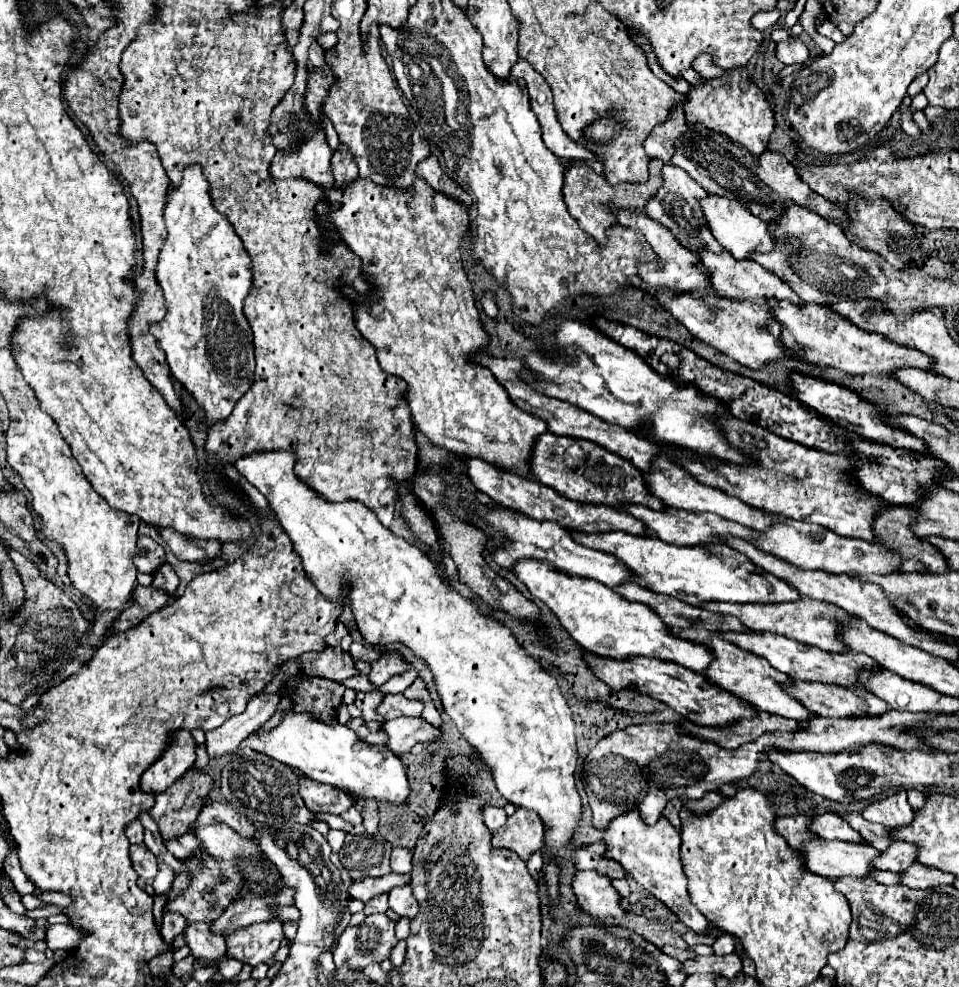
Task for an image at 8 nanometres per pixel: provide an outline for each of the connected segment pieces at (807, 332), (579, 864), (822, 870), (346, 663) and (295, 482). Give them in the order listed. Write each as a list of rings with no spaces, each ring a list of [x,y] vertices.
[[[767,300],[767,304],[773,308],[775,318],[783,326],[781,342],[797,356],[803,356],[809,364],[815,364],[821,368],[837,368],[849,376],[879,374],[883,378],[893,378],[893,370],[909,368],[909,366],[933,370],[933,358],[921,354],[919,350],[893,344],[879,334],[859,330],[855,324],[841,318],[837,312],[827,310],[825,306],[819,306],[819,304],[795,306],[785,300],[781,302]]]
[[[595,842],[595,844],[583,846],[581,850],[577,850],[575,852],[575,868],[577,870],[597,870],[599,874],[609,876],[611,880],[625,878],[623,866],[605,856],[605,844],[603,842]]]
[[[811,840],[799,850],[805,858],[807,870],[837,880],[841,876],[855,876],[867,878],[875,872],[873,858],[877,858],[877,848],[869,844],[855,844],[855,842],[841,842],[841,840]]]
[[[327,646],[323,652],[303,654],[301,668],[303,672],[311,676],[323,676],[323,678],[337,680],[337,682],[359,674],[351,654],[341,650],[339,646]]]
[[[295,450],[253,452],[241,456],[239,462],[235,462],[235,468],[269,500],[297,554],[303,558],[303,570],[309,574],[317,590],[329,600],[339,600],[341,592],[347,588],[345,600],[363,638],[369,644],[403,642],[431,666],[447,716],[467,738],[467,742],[479,752],[481,760],[491,770],[501,796],[507,802],[519,808],[535,810],[541,816],[545,824],[545,840],[541,848],[545,888],[551,904],[559,904],[561,864],[557,862],[557,852],[571,844],[583,814],[581,796],[575,788],[575,722],[567,700],[559,692],[557,680],[549,676],[523,648],[517,646],[515,638],[505,626],[489,616],[481,616],[473,602],[465,600],[455,588],[443,582],[437,566],[425,552],[409,544],[405,538],[395,536],[365,504],[357,500],[329,502],[315,494],[313,488],[297,478],[293,470],[295,462]]]

